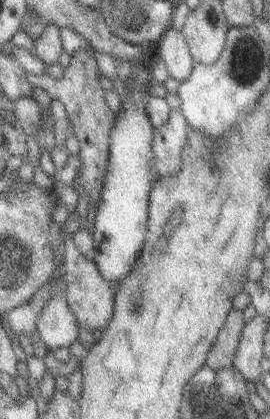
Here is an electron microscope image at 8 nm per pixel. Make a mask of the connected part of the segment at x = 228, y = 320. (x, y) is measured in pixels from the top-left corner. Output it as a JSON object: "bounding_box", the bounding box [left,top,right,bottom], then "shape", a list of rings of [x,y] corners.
{"bounding_box":[204,308,243,371],"shape":[[[233,308],[229,310],[212,346],[206,353],[204,367],[212,371],[232,368],[233,354],[243,326],[242,311]]]}

